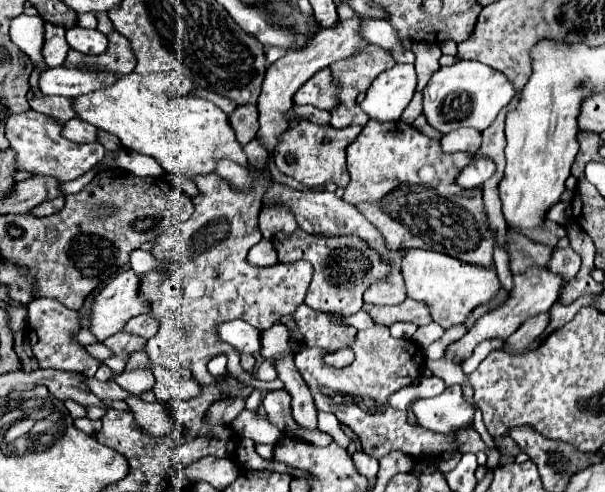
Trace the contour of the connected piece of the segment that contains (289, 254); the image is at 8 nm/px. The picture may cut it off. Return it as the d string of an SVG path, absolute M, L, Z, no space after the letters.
M296 231L280 241L280 247L278 235L272 239L272 243L278 251L278 261L306 259L314 265L314 277L304 303L322 313L350 315L350 309L358 309L358 287L368 287L370 279L382 279L390 271L390 267L380 261L380 255L358 237L316 237Z

